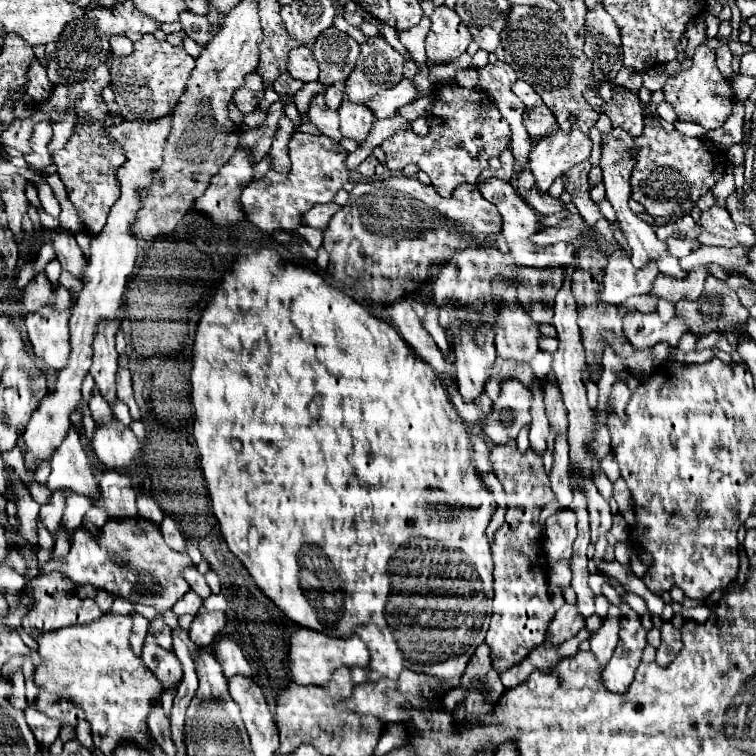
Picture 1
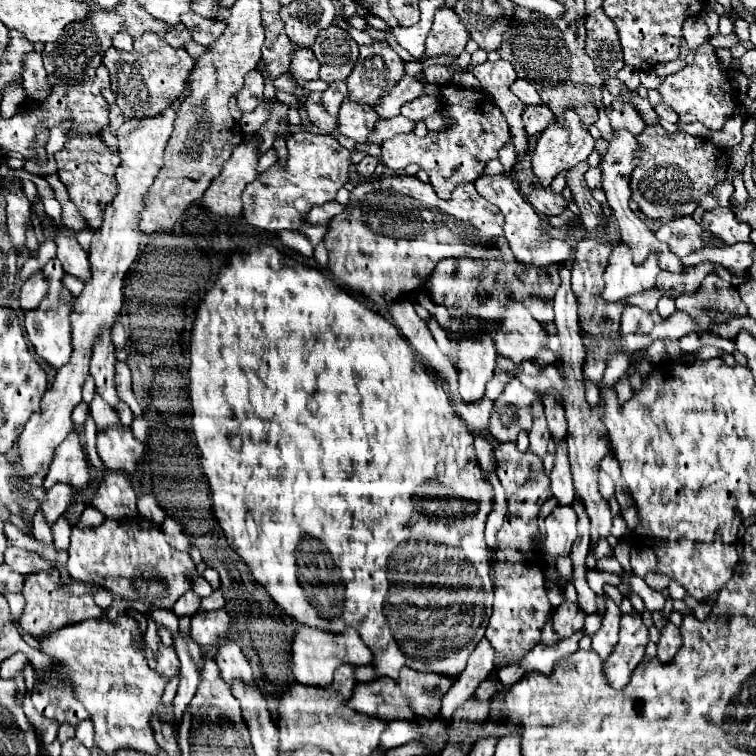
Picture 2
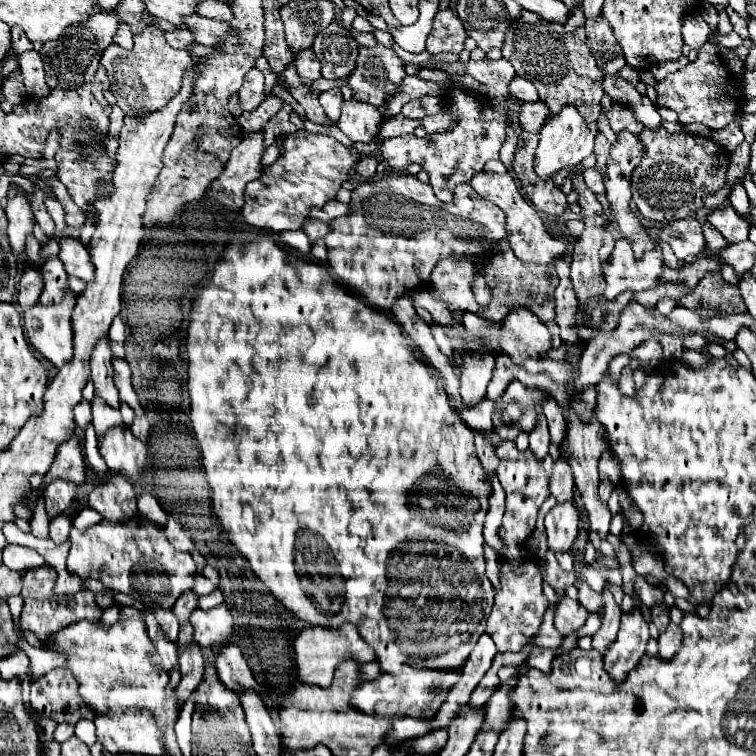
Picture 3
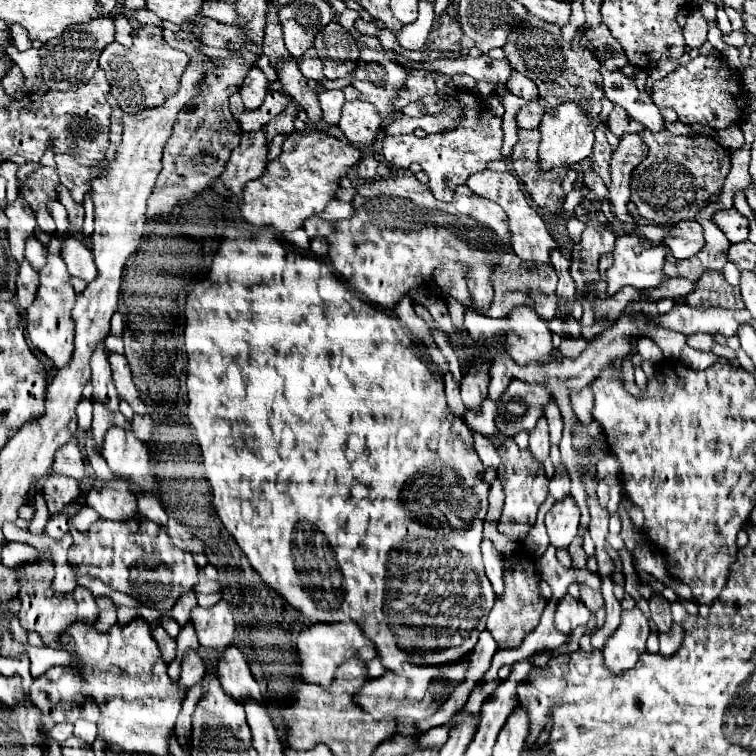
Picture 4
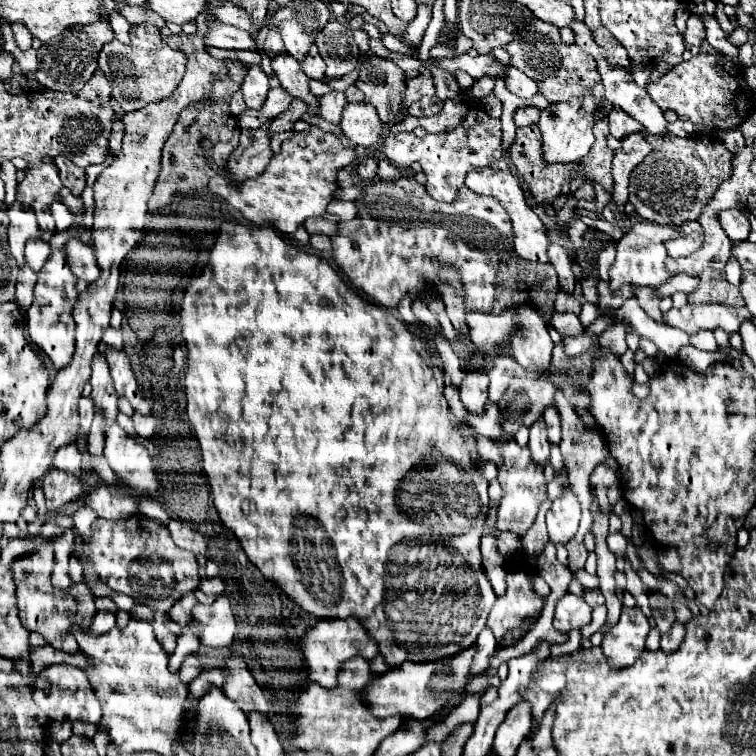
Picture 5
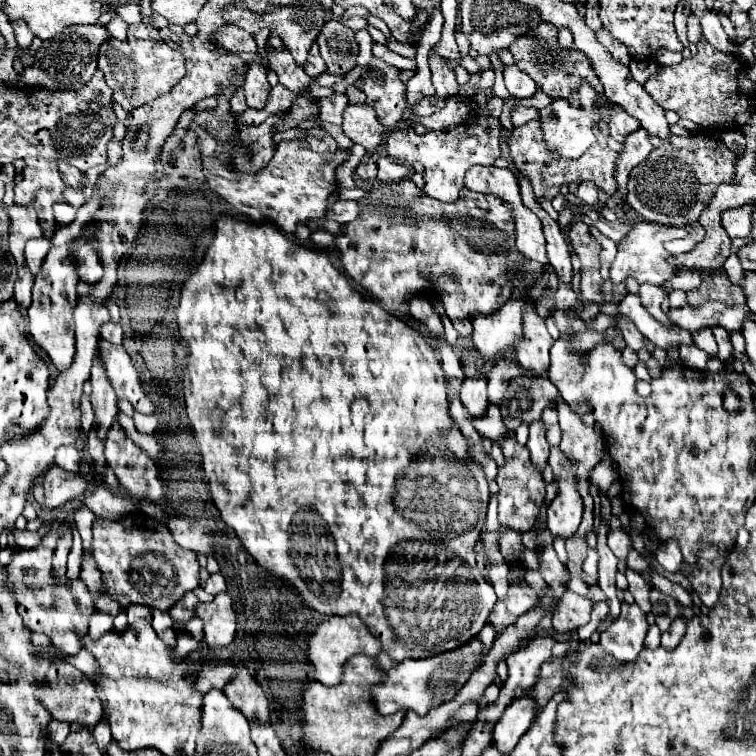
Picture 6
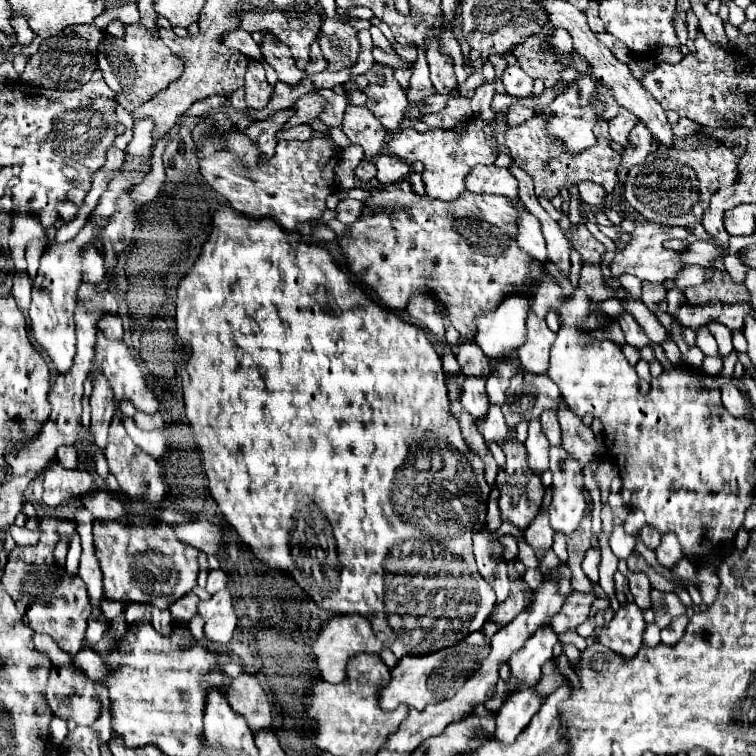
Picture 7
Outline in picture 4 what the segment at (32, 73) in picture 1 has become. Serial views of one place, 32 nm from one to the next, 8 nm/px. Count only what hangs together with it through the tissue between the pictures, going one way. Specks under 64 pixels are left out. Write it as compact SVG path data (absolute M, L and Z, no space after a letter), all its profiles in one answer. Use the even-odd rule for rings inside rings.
M10 37L5 52L20 66L20 70L26 78L26 88L30 92L46 92L44 84L40 84L40 56L37 49L30 48L26 51L20 51L14 46Z

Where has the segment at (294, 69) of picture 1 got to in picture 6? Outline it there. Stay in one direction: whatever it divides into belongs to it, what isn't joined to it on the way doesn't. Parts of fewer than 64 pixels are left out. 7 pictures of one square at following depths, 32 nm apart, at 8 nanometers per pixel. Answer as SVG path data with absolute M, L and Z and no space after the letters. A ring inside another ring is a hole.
M314 44L314 46L310 48L310 56L308 56L306 64L304 64L304 72L308 72L308 76L318 76L318 74L322 74L324 70L326 70L326 64L324 64L324 60L322 60L322 56L320 56L318 44Z

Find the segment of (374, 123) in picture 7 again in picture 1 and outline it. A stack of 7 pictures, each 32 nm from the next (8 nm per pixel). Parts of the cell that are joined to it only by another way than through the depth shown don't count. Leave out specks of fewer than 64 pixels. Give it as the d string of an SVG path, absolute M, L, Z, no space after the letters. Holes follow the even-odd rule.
M344 100L340 110L340 132L346 138L356 140L358 144L366 140L372 124L374 124L374 112L364 104L354 104L350 100Z

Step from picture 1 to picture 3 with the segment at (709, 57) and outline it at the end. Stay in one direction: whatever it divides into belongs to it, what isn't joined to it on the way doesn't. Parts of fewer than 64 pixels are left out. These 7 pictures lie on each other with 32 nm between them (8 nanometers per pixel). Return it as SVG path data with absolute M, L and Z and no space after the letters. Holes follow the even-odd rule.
M706 42L698 50L696 60L688 62L674 74L668 74L664 80L656 82L654 88L658 94L657 106L674 110L681 124L700 122L712 130L720 130L728 126L732 120L736 120L736 116L742 114L746 102L742 86L736 82L736 76L728 70L726 60L718 54L718 50L710 42Z

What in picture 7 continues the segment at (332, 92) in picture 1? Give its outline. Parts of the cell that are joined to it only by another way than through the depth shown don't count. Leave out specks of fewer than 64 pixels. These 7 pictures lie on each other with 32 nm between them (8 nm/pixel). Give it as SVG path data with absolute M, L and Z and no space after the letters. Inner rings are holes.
M334 94L330 100L326 100L326 108L320 114L320 120L328 126L328 128L338 128L342 124L342 116L346 110L346 98Z

